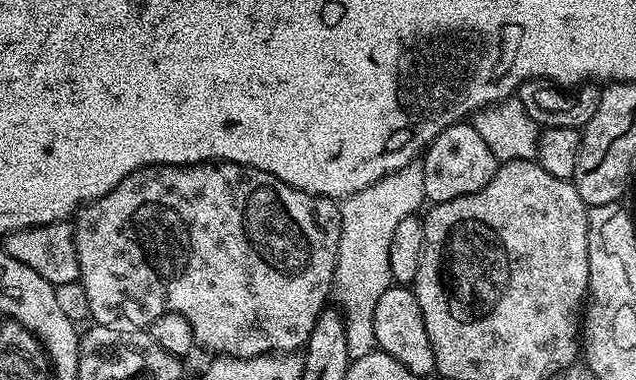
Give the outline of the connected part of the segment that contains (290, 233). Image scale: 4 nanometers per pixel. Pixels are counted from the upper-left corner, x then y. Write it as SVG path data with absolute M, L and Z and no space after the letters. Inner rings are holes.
M233 162L233 168L235 170L239 170L239 172L251 172L251 180L247 180L249 182L249 186L247 188L239 188L237 186L237 182L233 182L233 192L235 194L241 194L241 208L237 208L237 210L241 210L241 220L239 220L239 216L235 216L235 210L233 210L233 200L229 202L229 190L225 190L225 184L223 184L223 180L227 178L227 176L223 176L223 174L207 174L205 172L205 164L200 166L146 166L140 170L135 171L134 174L128 174L123 181L121 181L118 186L113 187L111 192L107 192L103 195L102 198L97 198L93 202L88 203L80 209L78 209L75 215L75 225L73 226L73 239L75 240L75 252L79 256L79 272L81 273L80 282L83 284L84 290L87 292L87 300L91 303L91 312L93 313L92 321L99 326L115 326L118 324L124 324L129 328L147 328L152 324L155 320L159 320L159 316L163 316L164 314L178 314L179 316L187 316L187 320L191 324L191 328L193 329L193 341L196 343L198 347L201 346L205 350L210 350L210 355L213 356L224 356L227 358L254 358L255 356L259 356L260 354L288 354L290 352L297 352L304 347L305 342L311 336L311 328L315 328L315 324L317 323L317 318L321 315L321 311L326 309L327 303L325 302L328 298L331 298L331 287L333 285L333 273L335 272L335 264L337 263L337 249L339 248L339 240L341 239L341 212L338 206L338 203L334 201L332 198L318 198L314 197L314 195L307 194L307 210L314 210L317 216L307 216L307 228L303 228L299 222L297 222L297 218L291 214L291 210L285 206L285 202L287 200L293 200L293 198L289 198L289 196L285 196L285 192L291 192L291 186L288 186L283 180L279 180L275 177L271 172L263 172L262 170L259 172L253 172L253 166L245 166L243 168L237 168L237 162ZM185 188L191 188L191 190L195 190L195 192L191 192L191 198L185 198L187 194L185 194ZM305 230L315 230L315 246L313 246L313 242L309 240L309 236L307 234L311 234L311 232L305 232ZM303 250L315 250L315 256L313 256L313 262L271 262L271 260L293 260L293 258L299 258L299 254L305 254Z

